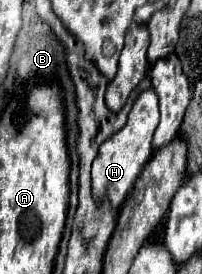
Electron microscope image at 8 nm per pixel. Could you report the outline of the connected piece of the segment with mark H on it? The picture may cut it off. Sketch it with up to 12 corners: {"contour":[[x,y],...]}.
{"contour":[[153,88],[127,124],[101,144],[93,200],[121,208],[153,154],[159,120]]}

